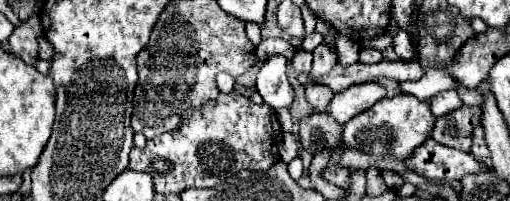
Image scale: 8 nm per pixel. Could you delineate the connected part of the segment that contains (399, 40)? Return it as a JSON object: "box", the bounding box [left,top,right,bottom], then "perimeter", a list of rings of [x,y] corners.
{"box":[390,29,416,60],"perimeter":[[[400,29],[398,32],[390,32],[392,38],[394,38],[394,50],[396,50],[396,54],[402,58],[402,60],[412,60],[412,58],[416,58],[416,50],[414,50],[414,46],[410,44],[410,38],[408,38],[408,34],[404,32],[404,30]]]}

